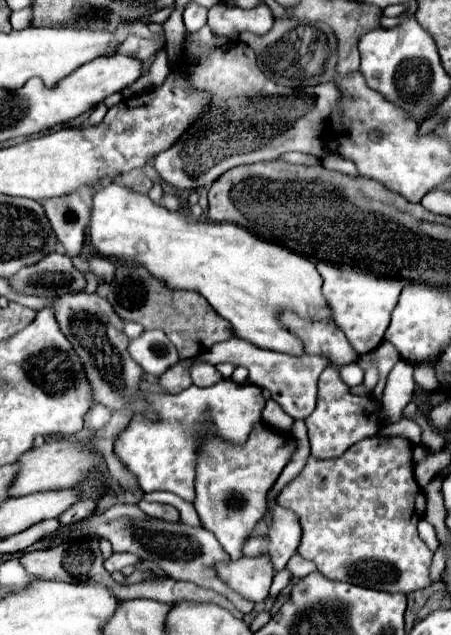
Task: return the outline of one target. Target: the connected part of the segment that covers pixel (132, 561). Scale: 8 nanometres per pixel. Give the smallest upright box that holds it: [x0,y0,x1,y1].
[106,553,140,571]

